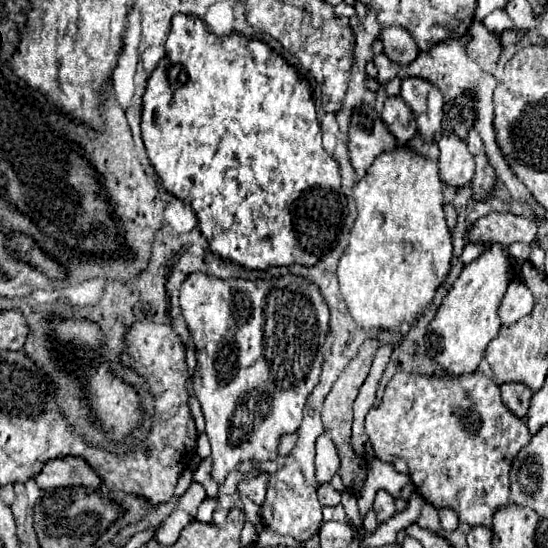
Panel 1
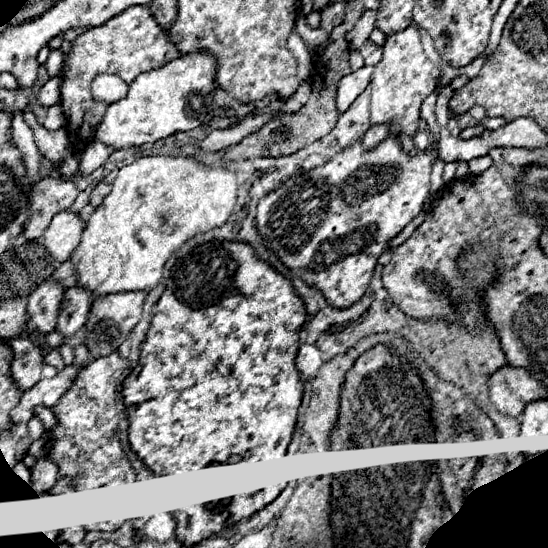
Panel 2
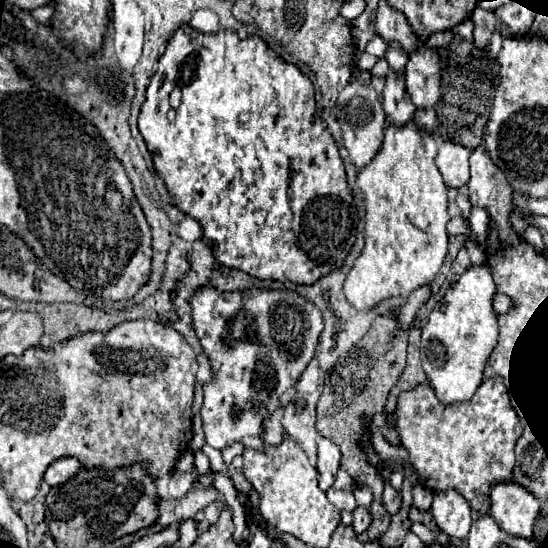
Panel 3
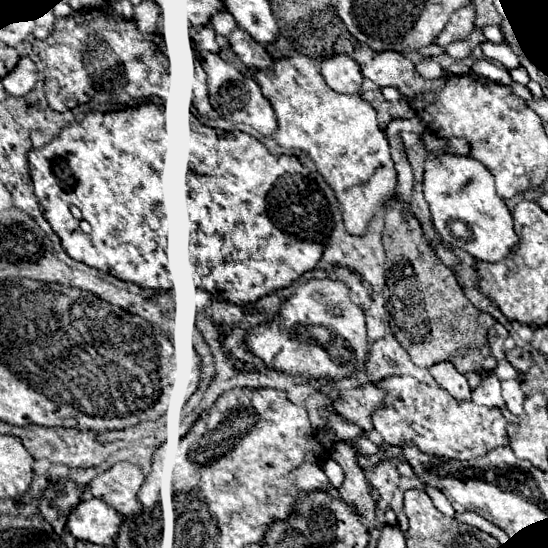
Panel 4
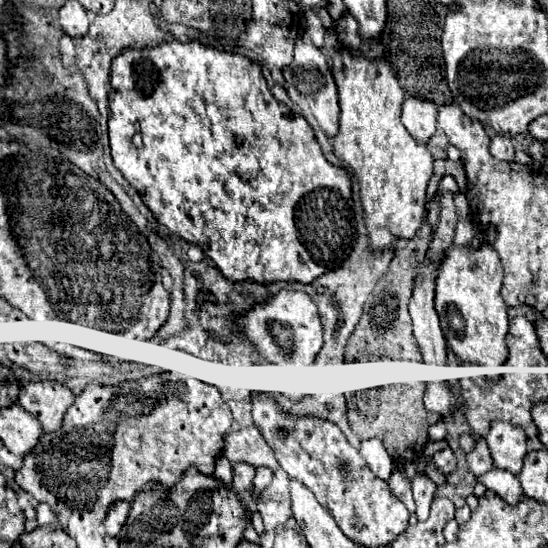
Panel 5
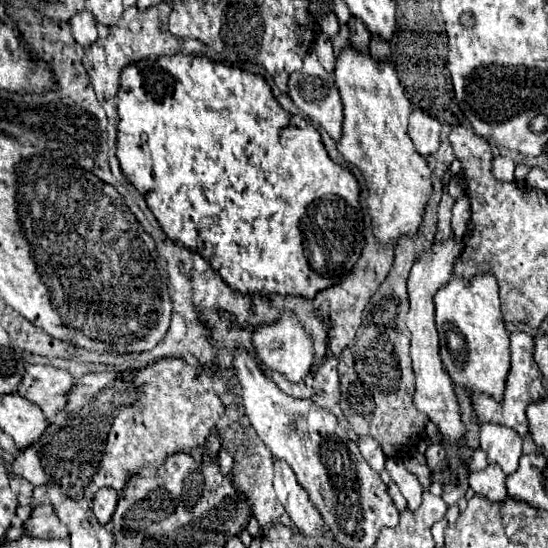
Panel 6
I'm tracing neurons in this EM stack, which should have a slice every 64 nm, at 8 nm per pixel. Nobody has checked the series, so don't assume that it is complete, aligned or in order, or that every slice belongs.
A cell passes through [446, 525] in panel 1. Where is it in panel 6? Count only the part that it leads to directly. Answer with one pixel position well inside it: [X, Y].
[504, 446]

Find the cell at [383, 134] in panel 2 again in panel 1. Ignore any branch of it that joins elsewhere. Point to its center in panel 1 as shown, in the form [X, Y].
[288, 443]

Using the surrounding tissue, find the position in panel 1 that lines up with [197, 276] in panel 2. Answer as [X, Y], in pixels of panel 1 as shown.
[329, 220]

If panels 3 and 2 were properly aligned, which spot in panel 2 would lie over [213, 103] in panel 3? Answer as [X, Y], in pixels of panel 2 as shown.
[208, 433]

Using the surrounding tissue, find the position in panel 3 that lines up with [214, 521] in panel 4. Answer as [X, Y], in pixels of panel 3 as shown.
[62, 415]

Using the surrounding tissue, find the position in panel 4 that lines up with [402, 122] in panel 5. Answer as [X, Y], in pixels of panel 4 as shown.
[329, 86]

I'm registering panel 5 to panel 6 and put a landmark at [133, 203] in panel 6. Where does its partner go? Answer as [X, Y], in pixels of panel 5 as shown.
[130, 199]

